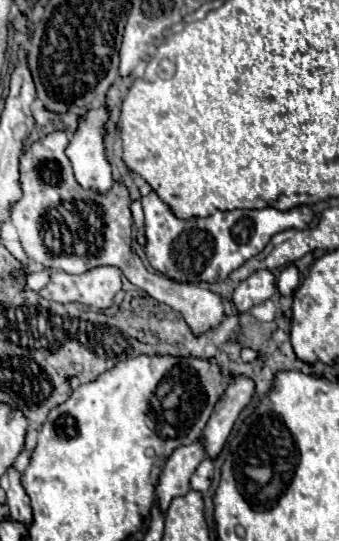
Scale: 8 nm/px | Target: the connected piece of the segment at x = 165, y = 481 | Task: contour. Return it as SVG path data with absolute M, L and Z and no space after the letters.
M200 440L188 446L178 446L172 452L172 456L164 464L156 488L156 498L162 512L168 510L174 496L184 496L190 490L190 476L204 458L206 458L206 448Z

